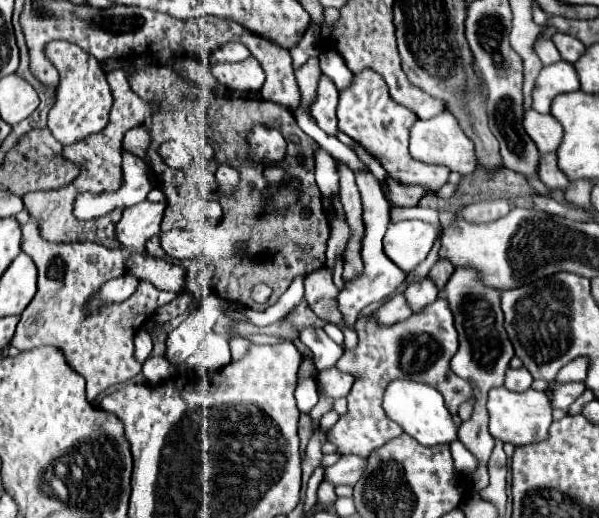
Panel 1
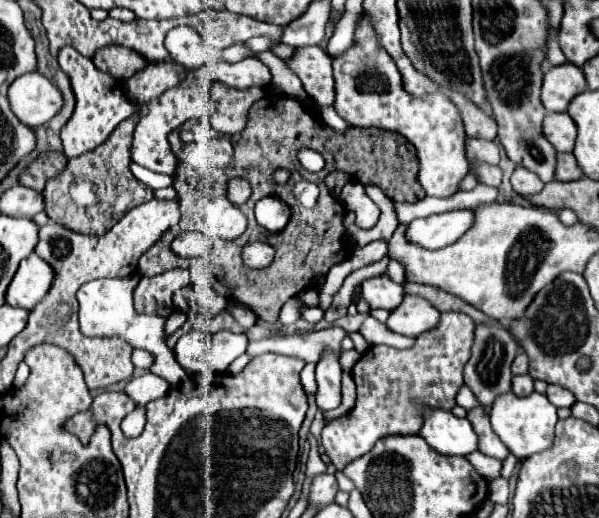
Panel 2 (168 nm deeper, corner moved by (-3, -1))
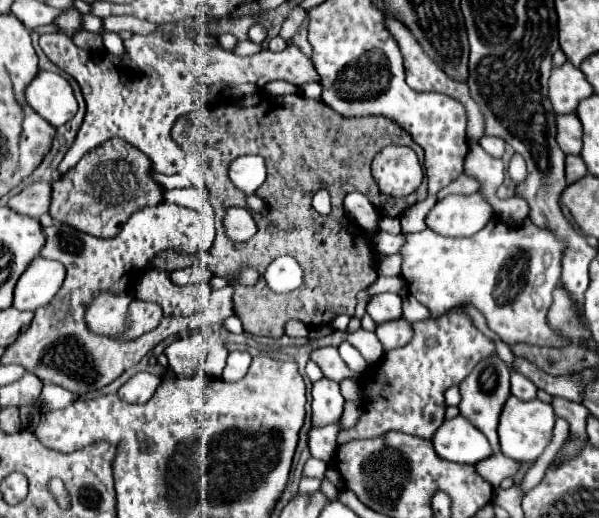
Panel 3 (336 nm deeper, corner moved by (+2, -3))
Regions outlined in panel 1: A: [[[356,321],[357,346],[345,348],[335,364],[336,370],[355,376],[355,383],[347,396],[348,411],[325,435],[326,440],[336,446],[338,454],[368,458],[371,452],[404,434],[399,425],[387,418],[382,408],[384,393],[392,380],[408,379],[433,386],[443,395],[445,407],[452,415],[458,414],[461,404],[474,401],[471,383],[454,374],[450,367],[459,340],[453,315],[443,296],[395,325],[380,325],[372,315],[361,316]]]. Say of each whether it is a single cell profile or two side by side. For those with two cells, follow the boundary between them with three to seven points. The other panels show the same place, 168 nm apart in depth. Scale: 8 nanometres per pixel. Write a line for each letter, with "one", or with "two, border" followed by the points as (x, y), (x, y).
A: one

